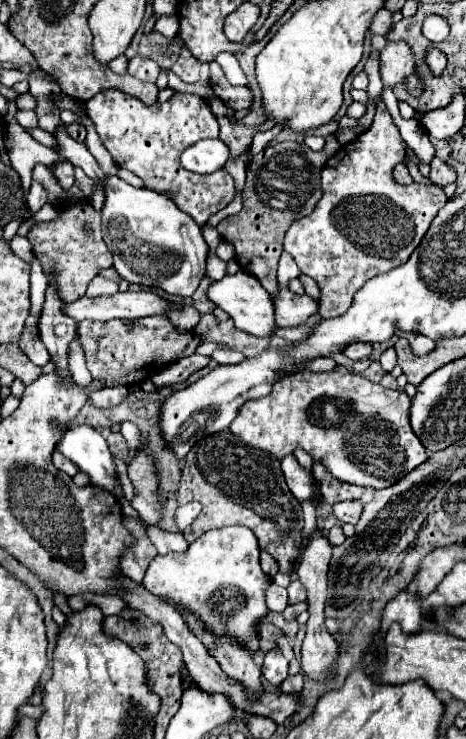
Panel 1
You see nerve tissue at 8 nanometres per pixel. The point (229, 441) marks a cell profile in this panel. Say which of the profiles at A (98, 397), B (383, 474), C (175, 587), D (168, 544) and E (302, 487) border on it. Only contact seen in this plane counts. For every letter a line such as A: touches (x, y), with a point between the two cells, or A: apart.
A: apart
B: touches (252, 445)
C: touches (230, 525)
D: touches (184, 537)
E: touches (286, 483)

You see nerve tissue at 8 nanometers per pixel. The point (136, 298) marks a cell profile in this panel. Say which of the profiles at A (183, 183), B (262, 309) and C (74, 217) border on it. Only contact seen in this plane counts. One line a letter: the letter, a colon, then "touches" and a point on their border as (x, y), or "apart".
A: apart
B: apart
C: touches (75, 300)

